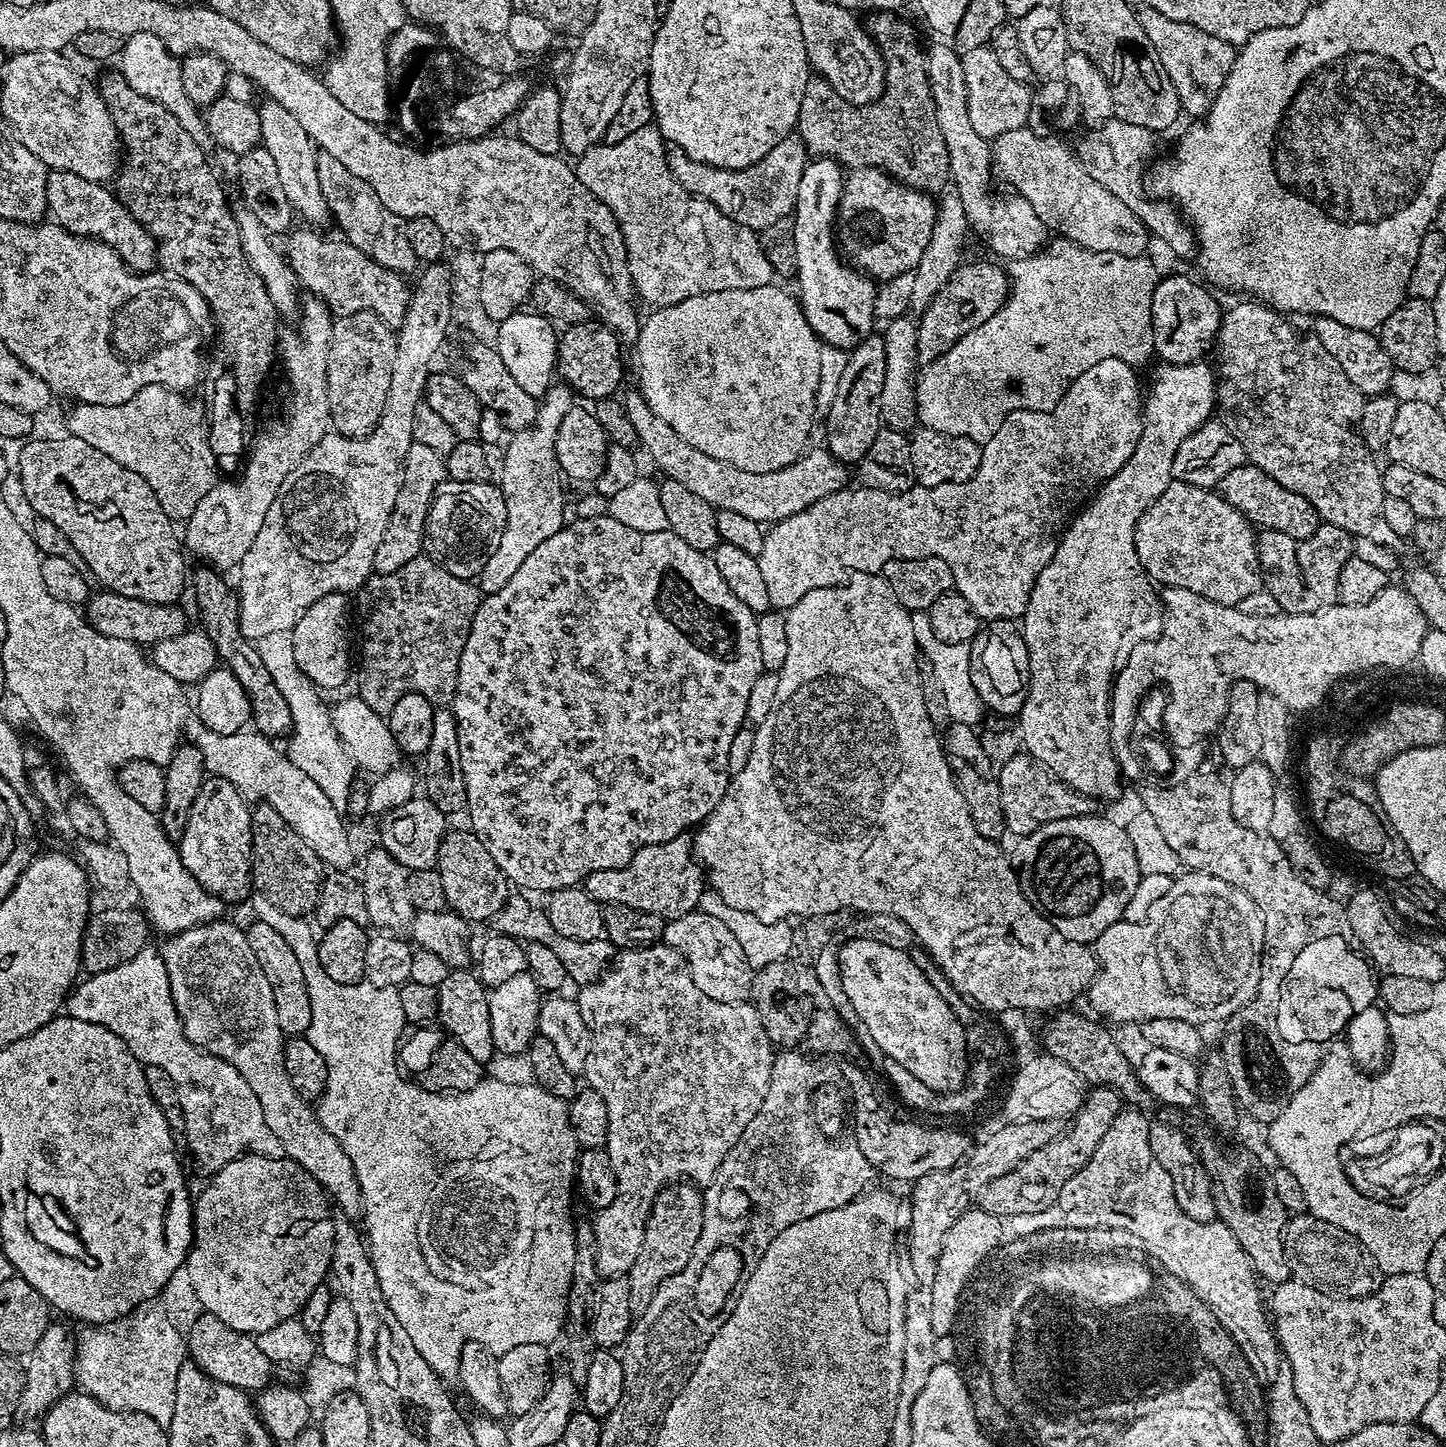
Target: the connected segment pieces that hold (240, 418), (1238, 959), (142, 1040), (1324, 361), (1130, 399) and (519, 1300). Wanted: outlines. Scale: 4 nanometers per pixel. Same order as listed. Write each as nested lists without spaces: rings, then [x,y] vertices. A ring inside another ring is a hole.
[[[121,74],[115,76],[108,76],[104,81],[99,81],[98,87],[100,89],[100,97],[106,102],[106,106],[110,110],[112,120],[116,124],[116,130],[120,133],[120,139],[123,147],[126,149],[126,162],[121,163],[118,171],[114,176],[114,191],[116,196],[126,206],[126,210],[131,214],[133,221],[137,225],[140,224],[145,228],[147,235],[156,244],[156,258],[159,267],[163,269],[167,275],[177,276],[178,279],[186,281],[190,286],[194,286],[194,290],[198,290],[198,294],[202,294],[202,298],[206,298],[208,309],[212,311],[212,322],[215,331],[220,331],[220,341],[216,344],[216,349],[213,350],[212,356],[210,352],[210,359],[207,361],[206,367],[202,372],[202,389],[204,388],[204,400],[208,403],[208,412],[206,408],[206,416],[212,419],[212,425],[207,425],[206,431],[208,434],[208,445],[214,454],[221,454],[220,452],[229,452],[230,455],[236,456],[240,451],[243,453],[244,435],[248,432],[248,424],[244,421],[244,412],[240,408],[244,408],[247,404],[252,404],[256,400],[256,395],[260,392],[260,387],[264,384],[264,379],[268,376],[268,371],[272,368],[272,360],[274,364],[274,357],[278,352],[278,331],[276,332],[276,322],[278,322],[278,315],[275,306],[271,304],[270,298],[267,296],[266,286],[262,282],[262,278],[258,276],[248,264],[246,254],[243,252],[243,244],[240,241],[240,224],[236,221],[236,212],[234,208],[228,205],[228,196],[224,193],[224,188],[220,185],[218,177],[212,173],[212,168],[208,164],[204,164],[206,154],[195,144],[194,139],[182,130],[179,125],[179,120],[164,106],[156,101],[152,101],[148,97],[143,97],[138,94],[138,91],[132,89],[127,84],[126,78]]]
[[[1185,871],[1173,879],[1171,890],[1166,893],[1162,903],[1154,906],[1154,910],[1144,923],[1135,924],[1134,922],[1126,922],[1121,918],[1114,926],[1106,926],[1106,930],[1102,930],[1100,937],[1094,941],[1098,973],[1092,982],[1092,987],[1086,993],[1086,1000],[1092,1003],[1093,1010],[1091,1009],[1091,1011],[1097,1017],[1105,1016],[1106,1019],[1113,1020],[1116,1024],[1139,1026],[1150,1018],[1179,1018],[1182,1022],[1190,1022],[1197,1026],[1212,1024],[1215,1020],[1227,1021],[1228,1017],[1234,1015],[1242,1006],[1249,1004],[1259,990],[1258,982],[1260,981],[1260,967],[1262,966],[1264,948],[1263,934],[1262,910],[1255,904],[1254,899],[1250,898],[1242,889],[1235,888],[1229,882],[1222,882],[1219,878],[1211,877],[1210,874]]]
[[[155,947],[144,948],[130,962],[122,962],[122,966],[114,966],[109,972],[85,975],[68,993],[63,1011],[78,1018],[78,1022],[106,1026],[110,1034],[118,1034],[126,1042],[130,1054],[141,1064],[159,1066],[170,1074],[170,1082],[178,1090],[182,1118],[186,1118],[183,1139],[188,1140],[188,1148],[205,1174],[218,1171],[240,1156],[284,1156],[282,1142],[266,1126],[266,1114],[262,1114],[262,1106],[258,1106],[246,1078],[230,1062],[195,1048],[185,1038],[170,994],[170,978]]]
[[[1244,298],[1241,304],[1225,311],[1220,317],[1220,329],[1214,345],[1214,371],[1218,377],[1215,403],[1221,412],[1222,422],[1242,442],[1247,463],[1258,466],[1286,490],[1302,494],[1319,514],[1321,521],[1346,530],[1353,536],[1370,538],[1378,546],[1386,546],[1397,558],[1404,558],[1409,545],[1405,537],[1394,534],[1382,511],[1384,477],[1376,469],[1373,457],[1360,437],[1360,419],[1366,397],[1346,378],[1342,366],[1318,342],[1315,332],[1295,328],[1275,308],[1263,302]]]
[[[1106,358],[1106,362],[1098,362],[1098,366],[1090,366],[1090,370],[1086,370],[1079,378],[1072,381],[1064,395],[1061,396],[1058,406],[1054,406],[1052,412],[1016,412],[1014,415],[1008,416],[1006,422],[1002,422],[1002,426],[998,426],[994,438],[990,438],[988,443],[983,445],[982,462],[978,466],[978,470],[968,480],[963,480],[957,484],[934,486],[933,488],[913,486],[905,492],[893,493],[883,492],[877,488],[845,486],[842,491],[814,502],[814,506],[771,525],[764,533],[762,554],[758,559],[762,566],[766,586],[769,587],[772,608],[776,610],[790,609],[794,606],[794,602],[798,602],[798,598],[806,598],[806,594],[810,594],[810,590],[832,587],[834,578],[836,578],[832,576],[838,575],[839,572],[876,574],[884,569],[886,562],[891,560],[913,560],[914,558],[933,556],[934,558],[942,558],[942,562],[946,562],[946,566],[950,566],[955,591],[959,592],[962,598],[966,598],[966,602],[970,602],[970,606],[981,621],[1019,621],[1026,614],[1030,596],[1036,585],[1036,579],[1042,574],[1042,570],[1048,565],[1050,558],[1054,558],[1056,546],[1060,543],[1060,537],[1064,535],[1065,528],[1075,517],[1081,505],[1095,493],[1096,489],[1105,484],[1111,476],[1118,474],[1118,470],[1122,470],[1122,466],[1126,466],[1130,454],[1134,454],[1134,450],[1142,438],[1144,405],[1142,403],[1142,392],[1140,396],[1140,380],[1136,377],[1136,372],[1137,369],[1124,360]]]
[[[253,895],[250,905],[256,911],[256,920],[266,922],[266,926],[274,926],[286,943],[298,954],[298,963],[302,966],[302,974],[306,974],[306,990],[310,990],[310,1026],[307,1038],[325,1059],[327,1080],[324,1094],[315,1105],[317,1118],[326,1126],[334,1138],[338,1138],[338,1146],[346,1150],[347,1157],[354,1166],[354,1174],[358,1178],[358,1186],[362,1192],[363,1231],[366,1243],[372,1253],[372,1261],[378,1274],[378,1286],[382,1286],[382,1298],[386,1298],[386,1306],[394,1312],[394,1318],[402,1322],[402,1330],[410,1334],[410,1342],[418,1349],[418,1354],[426,1358],[426,1362],[434,1370],[441,1381],[455,1381],[459,1377],[458,1362],[462,1346],[466,1342],[478,1342],[486,1346],[488,1351],[499,1354],[506,1350],[514,1350],[514,1346],[530,1346],[531,1344],[551,1345],[551,1340],[561,1335],[564,1327],[564,1315],[567,1310],[567,1294],[570,1290],[571,1272],[575,1262],[576,1224],[572,1220],[572,1196],[574,1200],[574,1177],[576,1175],[576,1158],[578,1145],[574,1138],[574,1130],[568,1117],[569,1101],[550,1094],[535,1082],[529,1084],[507,1084],[504,1080],[481,1079],[478,1086],[465,1092],[441,1094],[428,1092],[415,1082],[409,1082],[398,1067],[398,1044],[392,1041],[392,1020],[404,1020],[402,1006],[397,989],[380,988],[377,984],[361,982],[358,984],[339,984],[334,982],[320,969],[316,946],[317,937],[312,936],[313,925],[307,919],[291,916],[265,896]],[[372,1018],[372,1040],[362,1040],[360,1028],[364,1021]]]

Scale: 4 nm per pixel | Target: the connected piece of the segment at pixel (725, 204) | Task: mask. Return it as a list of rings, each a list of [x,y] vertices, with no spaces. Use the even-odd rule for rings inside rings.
[[[799,134],[782,137],[774,150],[770,150],[770,154],[748,168],[710,166],[706,162],[690,158],[690,154],[686,154],[681,148],[672,146],[668,149],[668,165],[674,178],[682,182],[687,192],[718,206],[718,210],[722,210],[726,218],[753,230],[774,226],[774,222],[795,213],[798,186],[802,183],[802,174],[809,162],[809,150]]]

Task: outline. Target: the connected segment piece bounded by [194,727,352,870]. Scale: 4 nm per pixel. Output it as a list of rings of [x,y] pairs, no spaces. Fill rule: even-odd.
[[[201,727],[194,743],[205,758],[212,756],[220,760],[218,774],[226,778],[249,802],[259,802],[274,806],[282,818],[314,850],[321,864],[332,870],[344,870],[352,860],[352,840],[348,837],[348,828],[344,825],[345,817],[334,808],[330,798],[322,792],[306,774],[294,766],[288,756],[279,748],[276,749],[271,739],[261,736],[255,730],[243,730],[232,734],[212,733]]]

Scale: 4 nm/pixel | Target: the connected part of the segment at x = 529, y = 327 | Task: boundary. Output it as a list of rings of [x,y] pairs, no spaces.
[[[517,314],[499,321],[500,333],[494,339],[494,347],[514,382],[518,382],[526,394],[543,398],[558,372],[558,328],[553,321],[539,314],[524,315]]]

